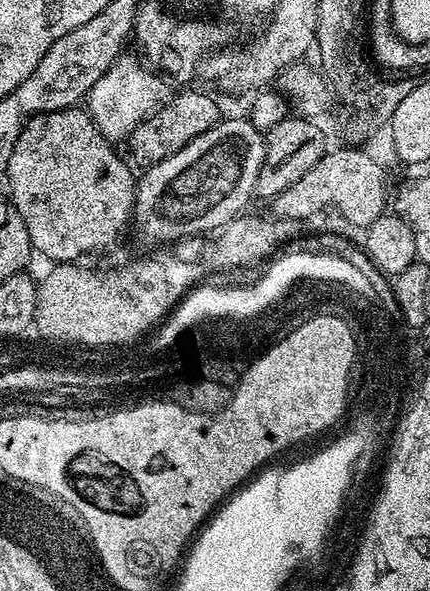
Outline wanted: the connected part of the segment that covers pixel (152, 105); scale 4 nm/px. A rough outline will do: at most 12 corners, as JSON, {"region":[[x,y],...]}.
{"region":[[123,53],[91,88],[106,138],[129,139],[171,97],[141,57]]}

